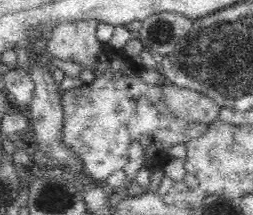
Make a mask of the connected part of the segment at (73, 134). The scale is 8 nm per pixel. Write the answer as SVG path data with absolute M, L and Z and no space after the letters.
M98 18L56 22L46 40L47 55L85 65L97 75L91 84L64 93L60 141L64 149L75 153L79 171L98 183L104 183L114 171L126 167L132 141L140 142L145 153L144 166L157 175L170 157L168 149L176 143L187 144L201 137L207 124L186 122L176 117L164 103L162 86L144 82L130 57L96 38L96 27L100 22Z

